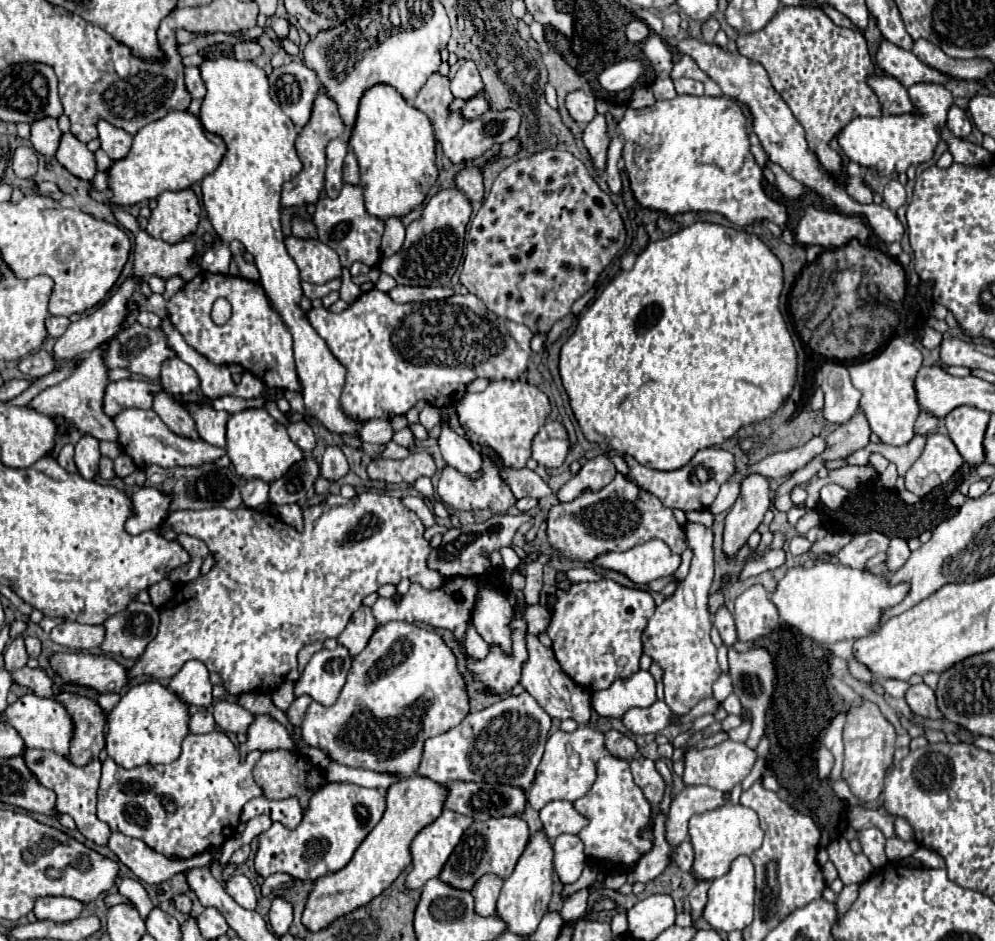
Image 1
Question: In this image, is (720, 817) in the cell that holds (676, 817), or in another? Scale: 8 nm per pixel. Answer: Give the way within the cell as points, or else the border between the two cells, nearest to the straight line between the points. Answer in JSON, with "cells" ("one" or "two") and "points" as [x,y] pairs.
{"cells":"two","points":[[689,838],[689,822],[694,815],[712,811],[716,807],[725,805],[728,801]]}

